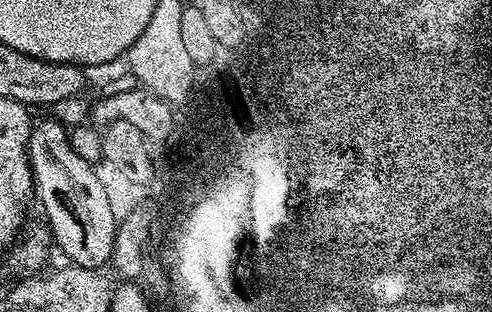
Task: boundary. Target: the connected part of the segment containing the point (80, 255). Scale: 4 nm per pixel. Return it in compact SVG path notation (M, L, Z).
M36 119L31 125L27 150L31 153L33 192L47 215L45 224L54 247L59 247L72 265L102 269L102 264L112 259L117 239L117 217L110 208L108 185L99 181L91 169L92 161L73 150L68 129L63 129L59 120Z

